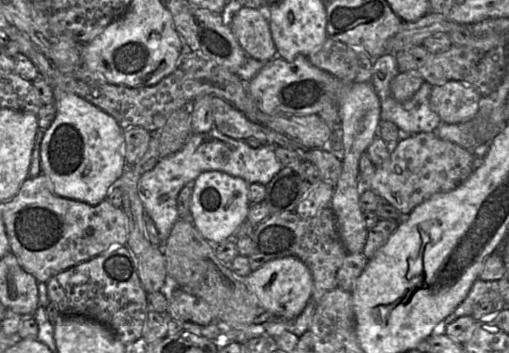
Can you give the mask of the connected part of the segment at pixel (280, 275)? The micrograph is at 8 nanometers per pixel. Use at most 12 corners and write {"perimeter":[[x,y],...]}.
{"perimeter":[[300,259],[270,260],[243,278],[259,307],[295,320],[311,300]]}

